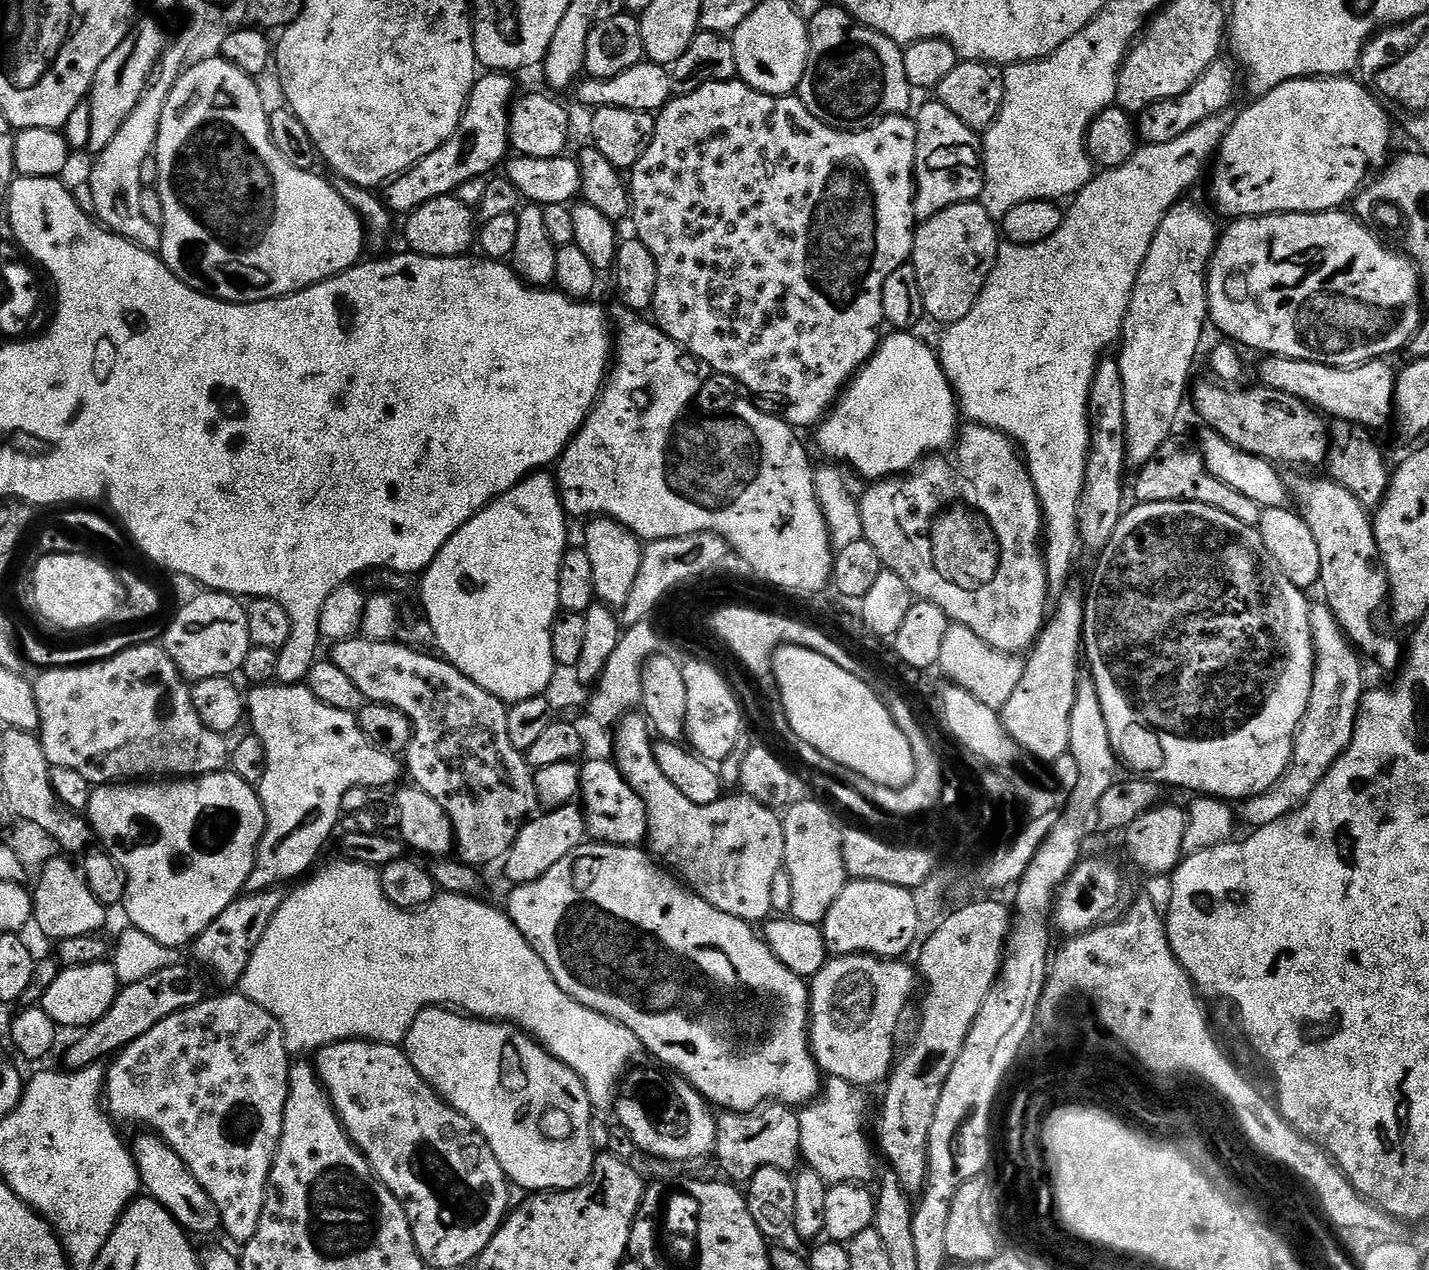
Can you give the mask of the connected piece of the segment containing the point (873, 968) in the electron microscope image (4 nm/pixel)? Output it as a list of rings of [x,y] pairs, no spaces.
[[[836,956],[829,959],[827,964],[818,970],[818,974],[811,977],[810,987],[808,989],[808,1042],[812,1050],[812,1057],[816,1060],[816,1066],[821,1073],[827,1074],[831,1078],[842,1078],[846,1083],[853,1086],[860,1084],[883,1085],[888,1079],[888,1074],[892,1070],[894,1063],[894,1048],[892,1052],[892,1020],[896,1020],[904,1012],[904,1007],[908,1004],[908,999],[912,996],[912,991],[918,988],[918,972],[915,967],[908,964],[900,964],[896,958],[881,958],[879,956]]]

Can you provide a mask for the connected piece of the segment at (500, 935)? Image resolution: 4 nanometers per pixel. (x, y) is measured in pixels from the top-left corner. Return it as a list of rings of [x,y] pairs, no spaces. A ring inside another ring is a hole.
[[[343,858],[337,860],[337,864],[328,864],[320,873],[317,871],[315,874],[309,875],[307,879],[293,887],[297,888],[292,893],[289,891],[285,895],[284,905],[280,907],[278,914],[274,914],[270,926],[266,926],[266,934],[262,934],[262,942],[258,942],[258,946],[252,955],[252,964],[246,966],[244,971],[243,991],[250,994],[252,1001],[258,1006],[262,1006],[262,1010],[274,1014],[274,1018],[284,1031],[284,1045],[289,1054],[308,1054],[304,1052],[310,1054],[315,1050],[326,1047],[328,1044],[337,1044],[340,1040],[372,1040],[375,1044],[400,1046],[403,1045],[410,1026],[414,1026],[414,1018],[418,1018],[418,1014],[423,1008],[451,1006],[453,1009],[473,1018],[507,1022],[523,1028],[527,1035],[543,1044],[557,1060],[560,1060],[566,1066],[570,1066],[570,1070],[574,1070],[574,1074],[578,1074],[578,1078],[582,1078],[582,1082],[586,1086],[586,1094],[592,1099],[593,1105],[600,1106],[600,1104],[608,1103],[608,1105],[611,1105],[613,1103],[614,1097],[617,1095],[616,1083],[619,1082],[624,1067],[635,1058],[636,1051],[641,1051],[640,1041],[626,1026],[622,1026],[616,1020],[611,1020],[608,1016],[603,1016],[586,1006],[582,1006],[574,998],[567,996],[558,986],[558,982],[554,982],[546,962],[542,962],[540,955],[528,945],[528,940],[518,930],[518,926],[512,924],[507,911],[500,909],[499,912],[498,909],[483,904],[480,898],[449,896],[447,894],[437,894],[429,904],[425,904],[419,910],[399,908],[394,906],[394,902],[390,902],[390,898],[386,898],[386,894],[382,890],[380,873],[377,869],[362,862],[354,862]]]

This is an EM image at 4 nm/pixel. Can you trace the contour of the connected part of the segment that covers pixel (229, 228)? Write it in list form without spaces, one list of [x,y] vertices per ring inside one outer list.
[[[217,58],[194,65],[192,69],[181,72],[176,85],[166,98],[166,106],[162,110],[162,122],[158,126],[154,155],[158,162],[158,191],[162,198],[164,222],[160,238],[159,255],[164,265],[184,284],[189,284],[195,292],[205,292],[218,300],[228,300],[231,304],[253,304],[263,300],[277,300],[295,292],[306,290],[318,282],[328,280],[332,276],[350,270],[361,263],[363,252],[366,252],[366,233],[364,224],[358,214],[334,190],[327,179],[315,176],[315,171],[294,166],[280,153],[278,146],[272,141],[272,131],[268,125],[269,109],[264,109],[264,96],[253,77],[248,76],[241,68],[231,64],[229,60]]]

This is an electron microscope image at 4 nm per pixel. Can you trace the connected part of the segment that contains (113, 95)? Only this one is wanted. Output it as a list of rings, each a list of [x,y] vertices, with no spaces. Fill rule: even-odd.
[[[152,20],[142,24],[135,29],[131,38],[124,40],[122,46],[114,50],[114,54],[110,54],[110,58],[106,58],[106,62],[102,62],[102,67],[92,83],[92,90],[86,97],[90,108],[90,138],[87,146],[89,153],[99,154],[102,150],[106,150],[114,134],[122,130],[134,106],[138,106],[138,102],[148,91],[150,81],[170,43],[170,36],[164,33],[162,25],[155,24]]]

